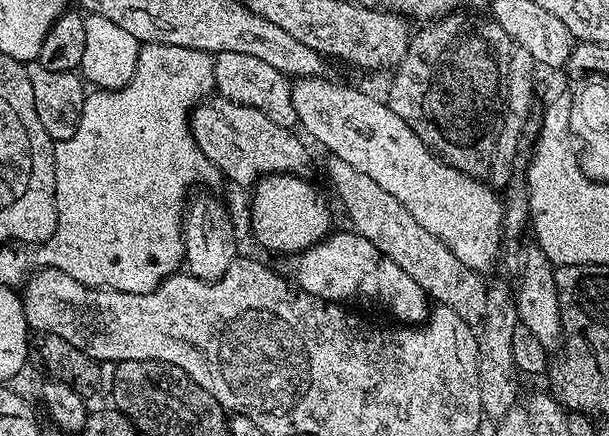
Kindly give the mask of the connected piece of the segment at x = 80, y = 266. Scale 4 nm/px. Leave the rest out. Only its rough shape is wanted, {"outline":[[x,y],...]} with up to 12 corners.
{"outline":[[146,43],[54,147],[37,268],[153,291],[188,187],[209,52]]}

